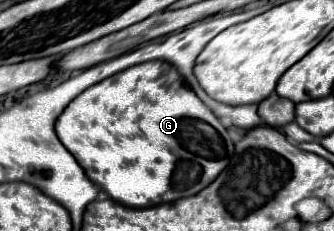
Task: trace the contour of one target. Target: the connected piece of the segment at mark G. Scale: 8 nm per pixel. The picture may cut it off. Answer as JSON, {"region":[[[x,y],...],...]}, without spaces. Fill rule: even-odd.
{"region":[[[143,62],[119,72],[81,92],[57,118],[55,132],[63,146],[75,156],[91,182],[99,184],[113,200],[147,208],[193,196],[207,188],[229,164],[233,142],[217,116],[195,96],[181,74],[167,62]],[[177,186],[185,190],[175,192]]]}

